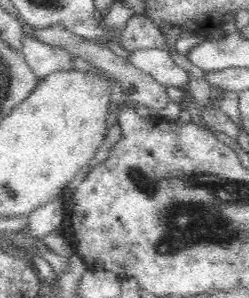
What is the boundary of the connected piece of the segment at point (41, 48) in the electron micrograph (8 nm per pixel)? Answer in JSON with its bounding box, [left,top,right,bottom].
[23,33,81,83]

